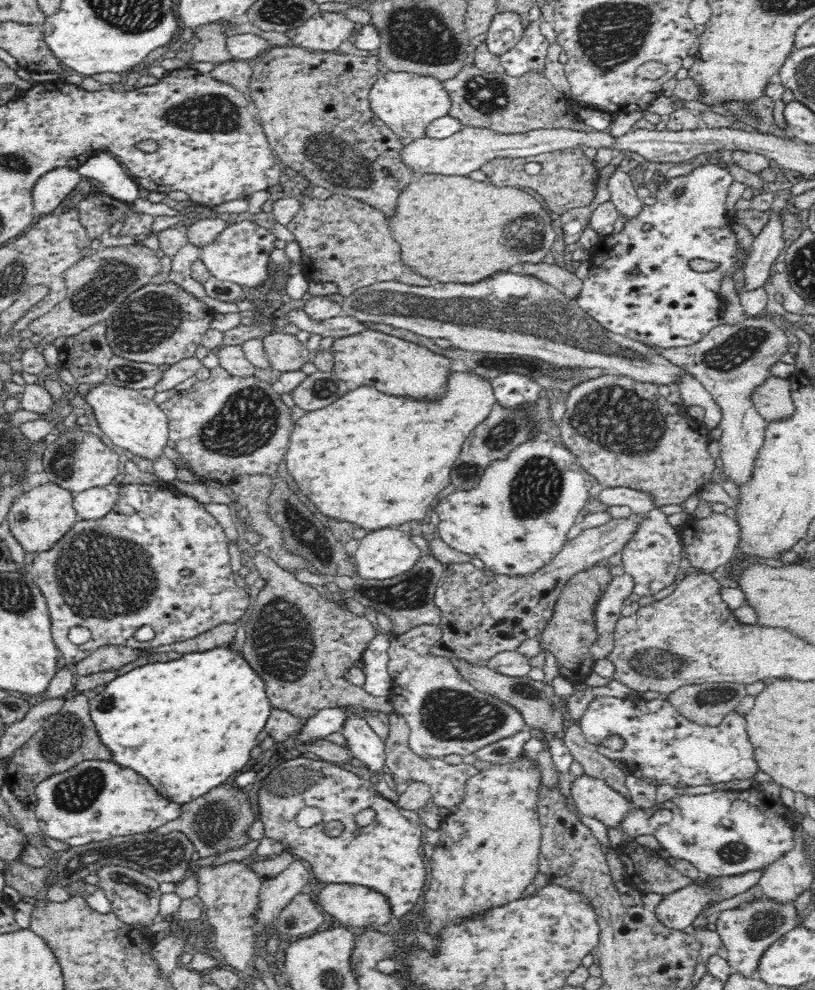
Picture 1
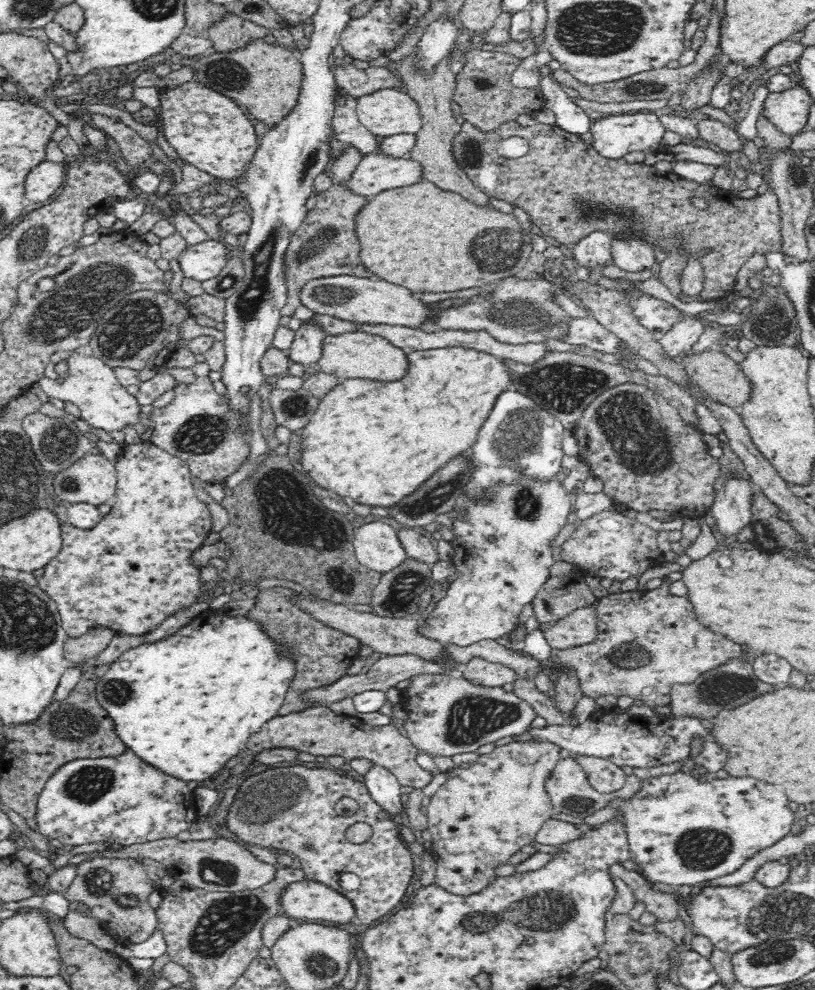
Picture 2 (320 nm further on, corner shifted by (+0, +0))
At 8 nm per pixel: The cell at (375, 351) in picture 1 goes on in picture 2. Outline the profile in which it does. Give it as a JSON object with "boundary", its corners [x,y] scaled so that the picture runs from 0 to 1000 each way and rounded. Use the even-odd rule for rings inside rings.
{"boundary":[[[429,334],[401,338],[396,345],[396,358],[389,367],[395,375],[410,377],[416,384],[452,383],[466,386],[486,386],[498,382],[503,374],[502,357],[483,349],[477,343],[448,335]]]}

